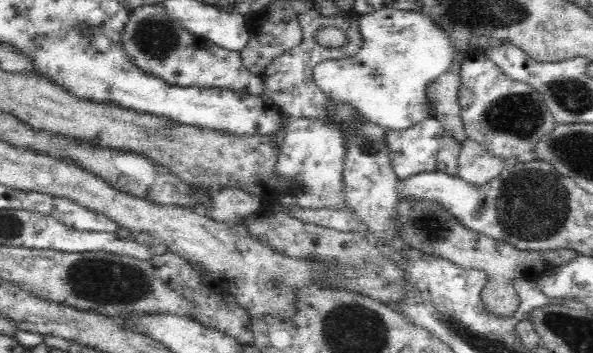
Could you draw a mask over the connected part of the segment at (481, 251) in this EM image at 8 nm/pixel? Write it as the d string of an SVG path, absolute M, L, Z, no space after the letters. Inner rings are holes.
M398 200L398 222L402 226L402 232L406 232L406 244L412 248L418 248L420 252L426 252L430 256L446 258L460 268L478 268L488 274L488 286L480 290L480 298L484 308L498 316L498 318L510 318L520 306L518 294L512 286L512 282L526 276L538 276L540 272L548 272L552 268L560 268L576 258L576 250L548 250L548 252L524 252L514 248L512 244L506 244L504 240L494 240L490 236L484 236L480 232L468 230L450 212L446 212L442 206L428 204L424 200L416 200L410 204L410 200Z

